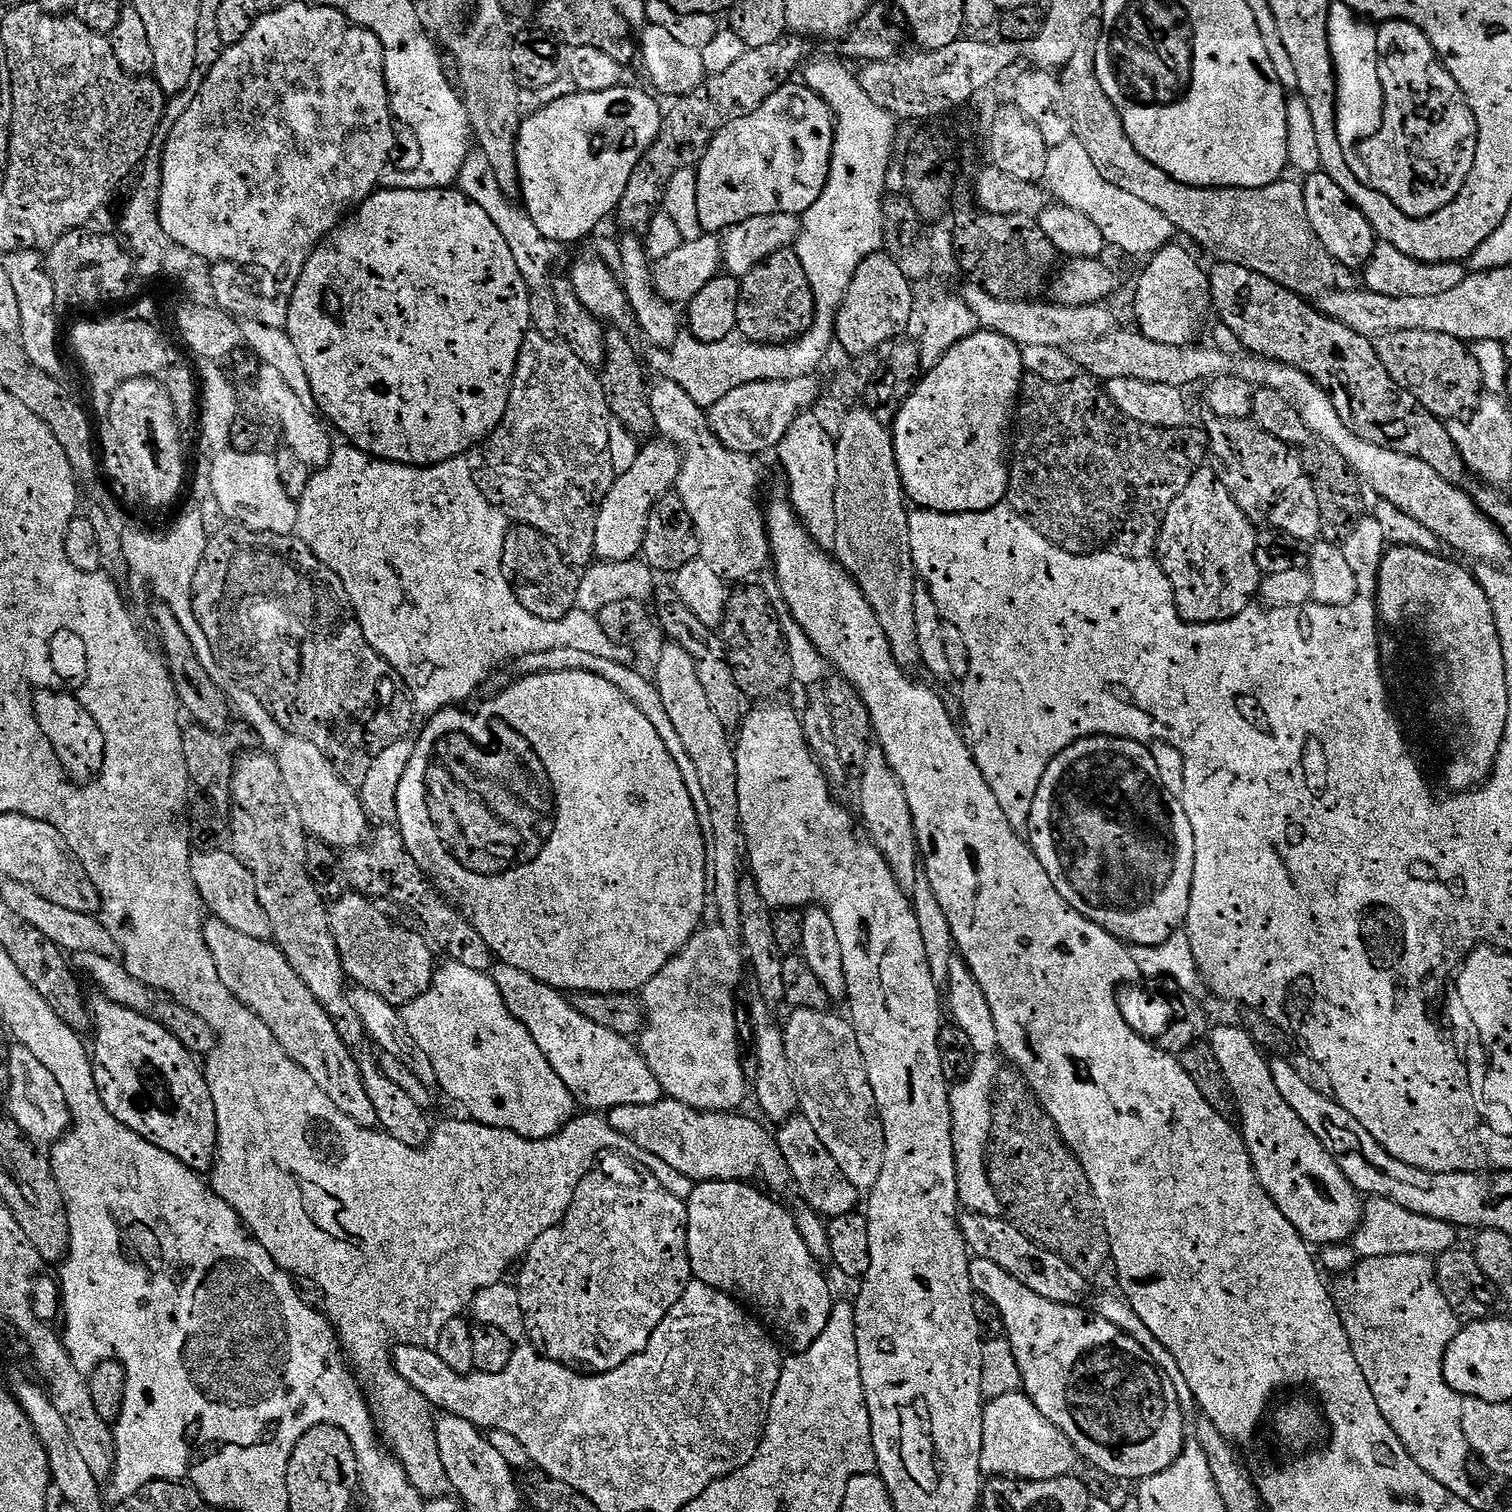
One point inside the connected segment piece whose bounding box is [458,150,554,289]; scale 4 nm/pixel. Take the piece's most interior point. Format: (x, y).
(533, 252)

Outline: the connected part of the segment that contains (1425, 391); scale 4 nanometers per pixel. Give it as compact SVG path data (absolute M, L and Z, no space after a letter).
M1398 330L1375 337L1374 347L1390 378L1394 378L1401 388L1407 388L1439 420L1459 421L1479 405L1482 399L1480 391L1486 387L1486 381L1465 341L1430 330Z

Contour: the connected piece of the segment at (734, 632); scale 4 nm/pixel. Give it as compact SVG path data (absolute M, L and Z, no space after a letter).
M740 586L731 593L726 606L722 639L728 652L728 665L732 667L734 682L738 682L740 693L752 702L768 702L779 692L793 687L792 667L788 643L784 637L783 626L776 611L776 605L762 586Z

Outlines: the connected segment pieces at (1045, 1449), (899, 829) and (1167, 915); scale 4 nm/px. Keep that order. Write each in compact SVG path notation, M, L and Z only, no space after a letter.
M1023 1391L1002 1394L1002 1398L987 1401L982 1418L982 1454L980 1455L980 1470L988 1478L1015 1478L1017 1480L1049 1480L1059 1476L1069 1475L1078 1461L1076 1447L1054 1426L1054 1422L1047 1420L1025 1396Z
M874 750L870 758L866 758L866 766L859 776L861 812L859 815L862 817L863 827L864 824L868 827L867 835L876 845L876 849L886 858L901 888L910 890L916 884L916 877L922 866L922 857L920 843L916 840L914 818L910 814L910 802L906 802L906 790L902 790L902 782L880 750Z
M1087 736L1084 740L1074 742L1062 754L1058 754L1050 762L1042 782L1038 786L1038 794L1034 794L1034 806L1030 810L1030 818L1026 829L1026 839L1032 845L1032 852L1042 862L1042 870L1050 874L1050 882L1054 882L1054 890L1062 894L1062 898L1078 914L1082 914L1090 922L1102 926L1115 940L1128 946L1158 946L1169 940L1176 932L1185 927L1190 902L1186 899L1186 889L1190 880L1187 875L1172 876L1176 872L1176 852L1172 849L1172 824L1168 821L1168 812L1164 809L1164 800L1160 797L1160 788L1156 785L1156 775L1160 768L1152 757L1153 749L1147 744L1139 744L1137 740L1123 740L1117 736Z

